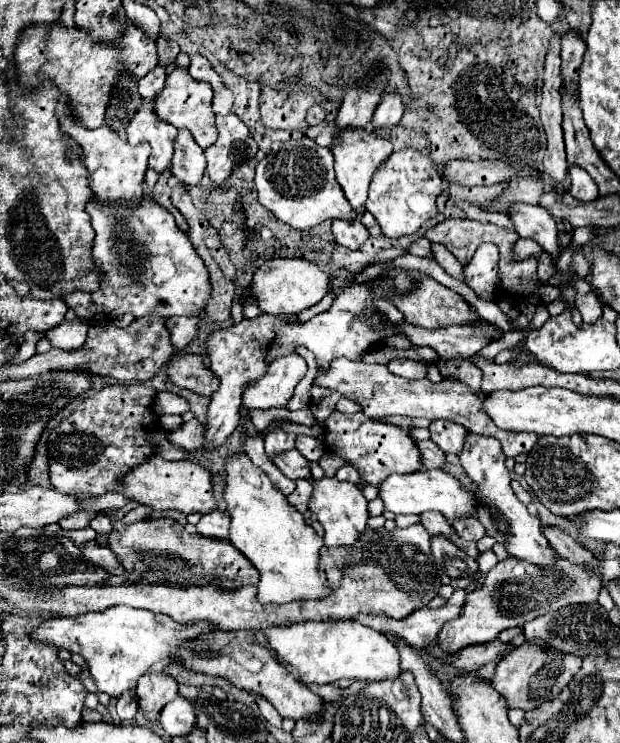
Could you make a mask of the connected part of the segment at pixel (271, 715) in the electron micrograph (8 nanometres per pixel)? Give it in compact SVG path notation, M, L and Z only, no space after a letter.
M256 697L256 701L258 701L258 707L260 707L260 713L262 713L262 717L270 723L270 725L274 725L274 727L282 727L282 717L280 717L280 713L264 699L264 697Z

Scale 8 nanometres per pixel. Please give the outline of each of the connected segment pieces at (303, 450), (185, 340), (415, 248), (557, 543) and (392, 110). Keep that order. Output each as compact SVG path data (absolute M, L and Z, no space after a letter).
M298 435L295 448L309 461L318 462L324 453L322 443L313 437Z
M200 317L196 319L168 319L168 329L172 335L174 349L184 349L196 335L200 327Z
M418 237L414 243L410 243L408 253L418 255L418 257L432 257L432 253L430 253L430 241L426 237Z
M542 527L544 537L548 539L548 543L552 543L552 547L566 559L576 561L576 563L590 563L594 567L594 557L590 551L586 551L572 535L568 535L566 531L562 531L560 527Z
M388 93L382 97L380 105L376 107L376 113L372 117L374 129L384 129L384 127L394 127L400 123L400 117L404 113L404 103L400 95Z

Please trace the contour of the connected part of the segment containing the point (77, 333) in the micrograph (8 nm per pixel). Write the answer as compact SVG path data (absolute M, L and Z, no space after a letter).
M74 319L74 321L62 321L60 325L48 329L44 333L44 337L52 343L52 347L56 349L78 349L84 345L86 341L86 331L88 331L88 323L82 319Z

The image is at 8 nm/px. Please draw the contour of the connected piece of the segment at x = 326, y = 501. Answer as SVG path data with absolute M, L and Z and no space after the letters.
M326 475L318 481L308 477L308 481L312 481L314 485L314 491L310 497L310 511L314 513L314 517L322 523L326 531L324 535L326 547L352 545L364 533L366 521L368 521L368 511L366 511L368 501L360 493L360 489L350 481L338 481L336 477L326 477Z

